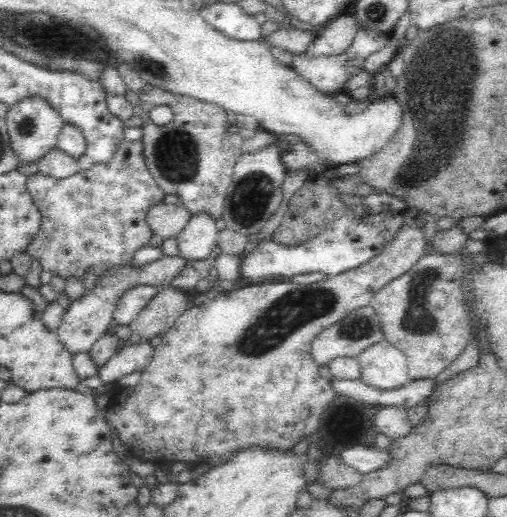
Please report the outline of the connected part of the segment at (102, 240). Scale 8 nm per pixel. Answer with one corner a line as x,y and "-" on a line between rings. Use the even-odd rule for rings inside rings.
124,141
117,155
108,163
98,163
89,169
76,172
66,178
56,178
40,172
26,178
26,188
40,210
41,222
37,232
28,240
23,252
42,264
42,268
60,275
65,280
82,277
92,271
97,279
104,279
114,270
132,268
134,255
150,243
154,230
146,215
154,207
164,203
167,195
156,183
148,170
144,143

